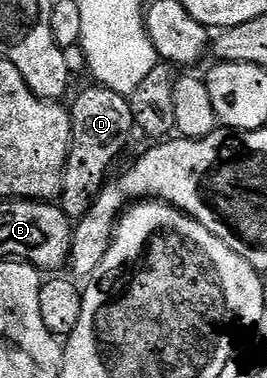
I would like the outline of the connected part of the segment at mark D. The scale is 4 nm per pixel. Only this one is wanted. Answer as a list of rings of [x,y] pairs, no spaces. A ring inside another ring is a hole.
[[[90,84],[90,87],[75,100],[74,106],[69,107],[69,112],[72,120],[72,144],[70,145],[70,155],[66,161],[66,171],[62,174],[60,205],[67,218],[77,220],[83,218],[92,208],[96,196],[108,181],[106,173],[113,168],[114,161],[121,156],[122,149],[129,144],[130,133],[135,133],[136,127],[129,97],[120,92],[112,92],[107,86]]]

